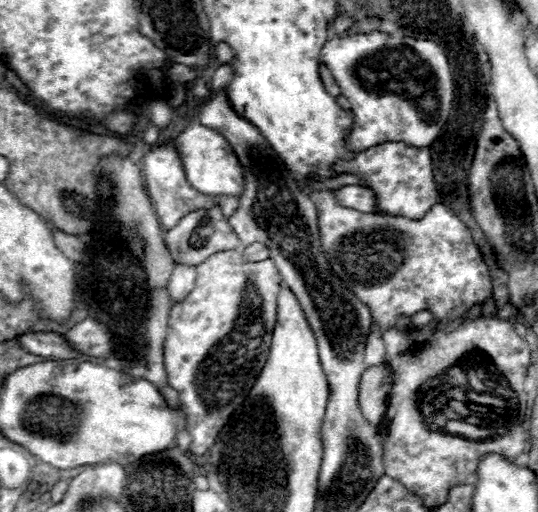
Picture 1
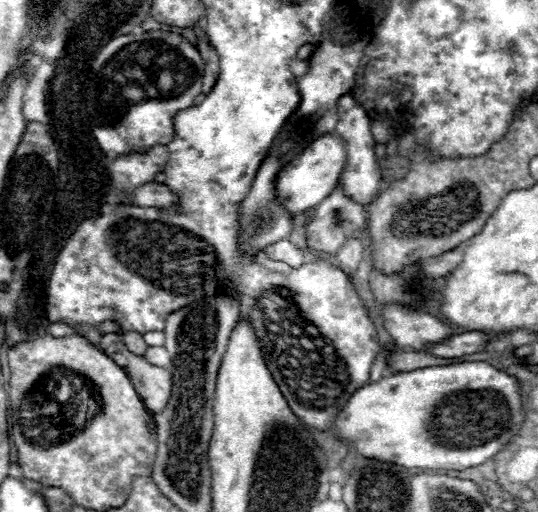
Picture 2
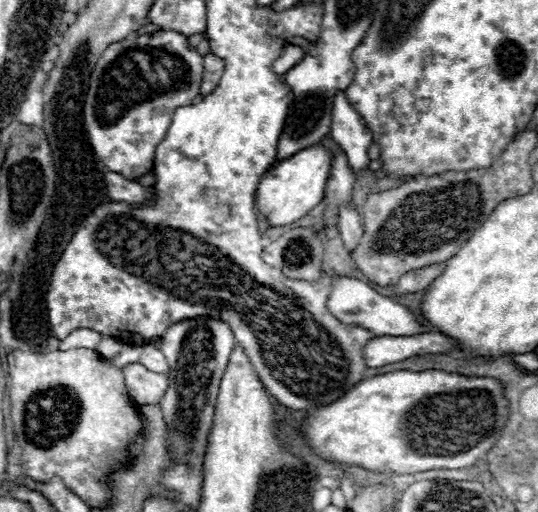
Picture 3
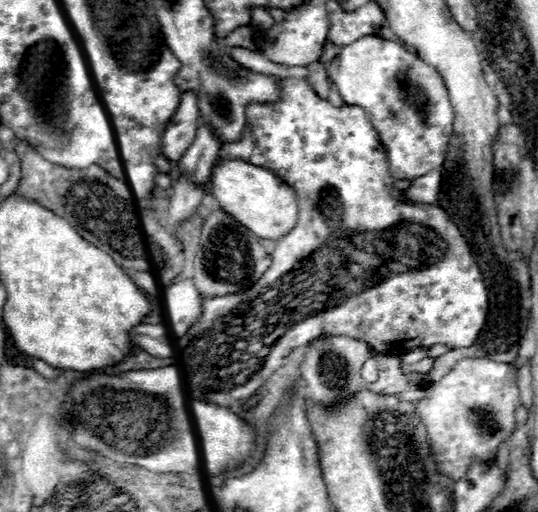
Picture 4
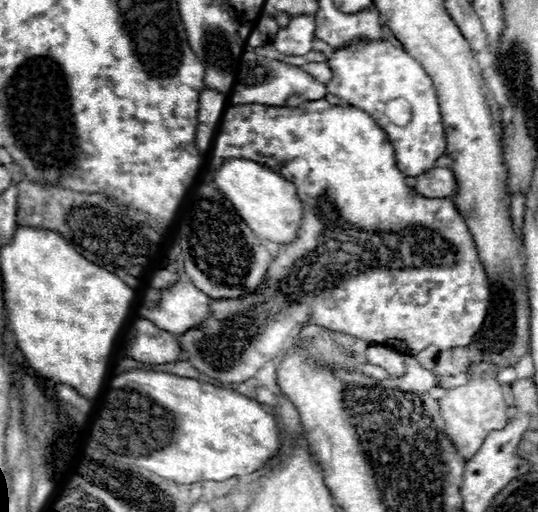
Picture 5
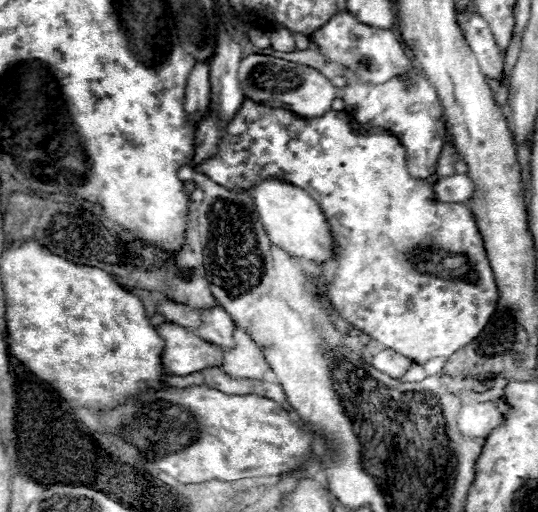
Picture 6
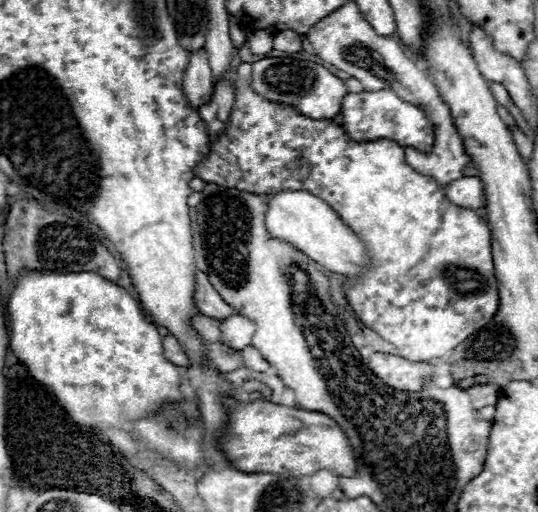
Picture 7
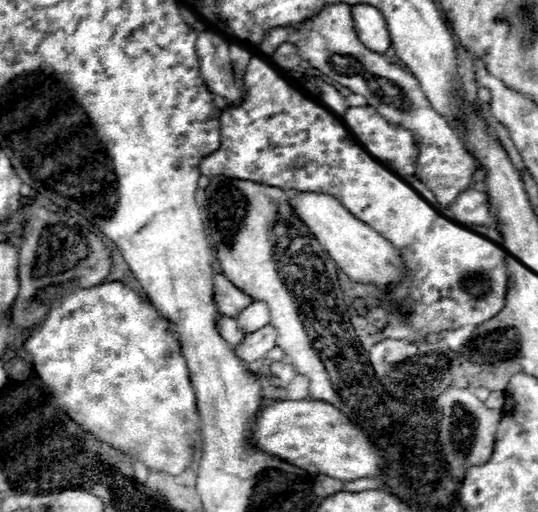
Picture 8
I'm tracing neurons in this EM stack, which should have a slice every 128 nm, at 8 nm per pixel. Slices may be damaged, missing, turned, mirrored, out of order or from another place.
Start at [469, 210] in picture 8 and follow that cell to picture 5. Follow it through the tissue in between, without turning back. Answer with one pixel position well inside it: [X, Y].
[437, 183]

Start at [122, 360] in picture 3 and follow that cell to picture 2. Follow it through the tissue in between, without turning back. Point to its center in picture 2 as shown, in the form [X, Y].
[133, 342]

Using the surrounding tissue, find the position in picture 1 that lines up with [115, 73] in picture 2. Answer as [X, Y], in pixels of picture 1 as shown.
[422, 73]

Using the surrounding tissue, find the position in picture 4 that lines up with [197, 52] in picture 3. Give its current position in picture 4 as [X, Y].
[335, 54]

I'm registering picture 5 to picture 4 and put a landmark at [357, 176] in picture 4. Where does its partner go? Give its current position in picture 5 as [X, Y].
[354, 170]

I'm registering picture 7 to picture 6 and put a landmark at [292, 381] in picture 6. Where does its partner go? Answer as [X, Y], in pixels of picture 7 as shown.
[292, 381]

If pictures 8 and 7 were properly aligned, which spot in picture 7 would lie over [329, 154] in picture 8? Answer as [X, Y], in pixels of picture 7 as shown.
[322, 162]

